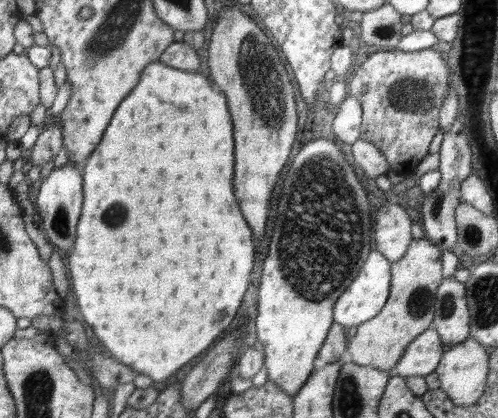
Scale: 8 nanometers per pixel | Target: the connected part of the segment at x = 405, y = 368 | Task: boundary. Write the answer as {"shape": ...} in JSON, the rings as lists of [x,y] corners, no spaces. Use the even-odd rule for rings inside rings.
{"shape":[[[428,328],[407,345],[393,372],[404,378],[414,375],[425,378],[437,369],[445,350],[440,335]]]}

